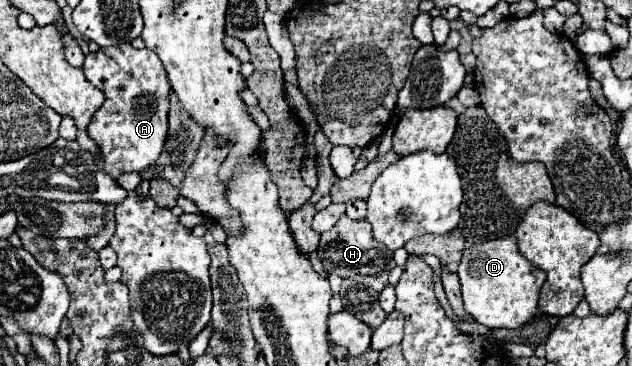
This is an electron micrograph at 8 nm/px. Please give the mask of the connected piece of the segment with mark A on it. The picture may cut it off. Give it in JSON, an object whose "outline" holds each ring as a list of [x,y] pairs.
{"outline":[[[121,43],[87,55],[83,71],[87,81],[105,93],[105,103],[93,115],[87,129],[103,155],[105,173],[117,179],[119,173],[139,173],[155,163],[167,137],[171,89],[159,57],[149,49],[133,49],[129,43]]]}

